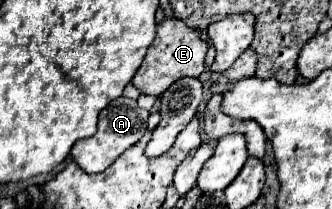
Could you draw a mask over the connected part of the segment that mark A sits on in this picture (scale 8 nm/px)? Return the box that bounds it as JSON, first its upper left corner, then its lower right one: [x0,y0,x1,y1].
[72,96,148,174]

